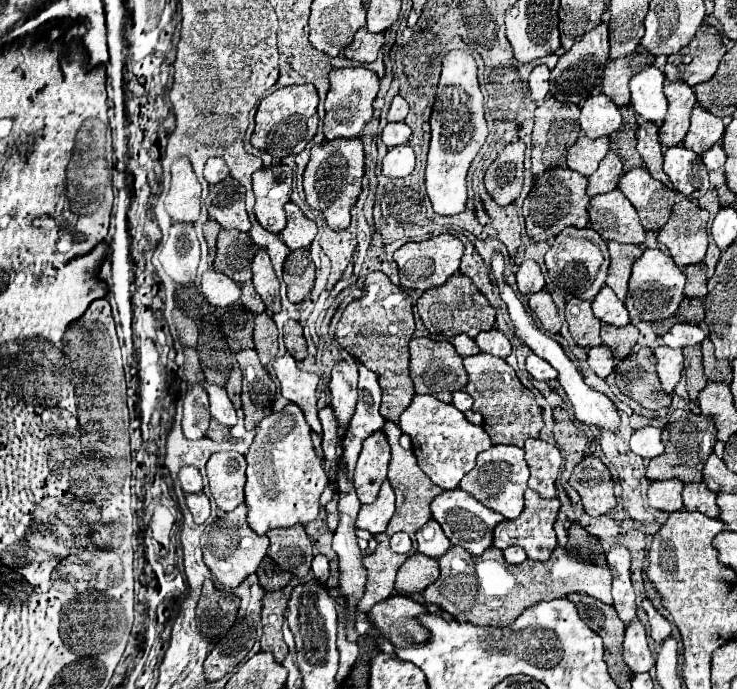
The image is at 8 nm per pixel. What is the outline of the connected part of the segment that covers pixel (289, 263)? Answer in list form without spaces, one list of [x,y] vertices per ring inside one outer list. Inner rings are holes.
[[[307,248],[295,250],[287,256],[283,280],[287,282],[287,298],[293,304],[299,304],[309,296],[315,282],[315,264]]]

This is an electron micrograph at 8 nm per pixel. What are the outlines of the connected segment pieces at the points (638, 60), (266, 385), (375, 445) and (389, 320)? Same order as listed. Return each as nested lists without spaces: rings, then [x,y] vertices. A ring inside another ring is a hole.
[[[641,44],[633,54],[625,58],[609,60],[603,72],[603,94],[613,96],[613,100],[619,106],[627,106],[631,100],[631,92],[629,92],[631,78],[641,70],[647,70],[649,66],[653,66],[653,60],[655,56],[647,52]]]
[[[243,350],[237,354],[239,368],[243,370],[243,412],[245,412],[245,428],[253,430],[265,416],[273,414],[275,402],[275,382],[261,366],[255,350]]]
[[[383,430],[373,432],[359,454],[355,468],[355,490],[363,504],[373,504],[377,500],[381,484],[387,480],[387,470],[391,462],[391,448]]]
[[[371,272],[365,278],[363,296],[343,310],[335,332],[341,348],[379,376],[379,386],[383,390],[381,416],[395,424],[415,396],[409,376],[409,340],[415,332],[411,306],[411,296],[403,288],[395,286],[383,272]]]

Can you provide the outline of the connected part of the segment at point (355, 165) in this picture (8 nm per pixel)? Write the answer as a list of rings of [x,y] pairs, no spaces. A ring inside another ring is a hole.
[[[337,138],[323,142],[311,148],[311,160],[303,174],[303,188],[307,204],[323,212],[331,230],[347,230],[351,224],[351,208],[355,206],[363,190],[363,170],[365,170],[365,152],[359,138]]]

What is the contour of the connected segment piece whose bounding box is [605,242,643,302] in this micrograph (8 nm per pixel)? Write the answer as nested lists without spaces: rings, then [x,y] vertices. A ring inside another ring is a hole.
[[[607,242],[607,246],[611,256],[611,266],[605,284],[617,294],[621,302],[625,302],[633,262],[643,254],[643,250],[635,244],[619,244],[619,242]]]

